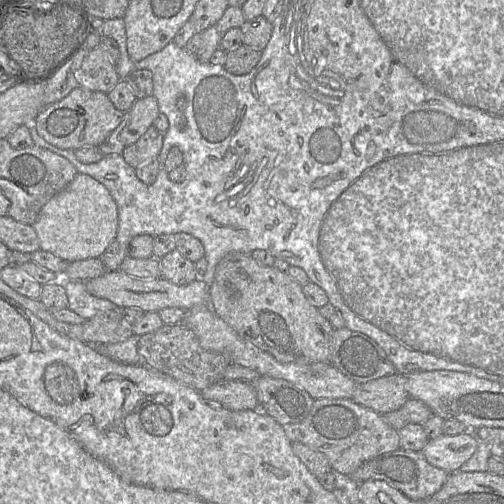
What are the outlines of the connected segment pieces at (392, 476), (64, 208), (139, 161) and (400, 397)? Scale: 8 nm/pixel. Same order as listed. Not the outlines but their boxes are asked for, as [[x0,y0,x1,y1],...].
[[349,448,449,500],[32,173,118,262],[121,125,164,168],[351,372,409,415]]

